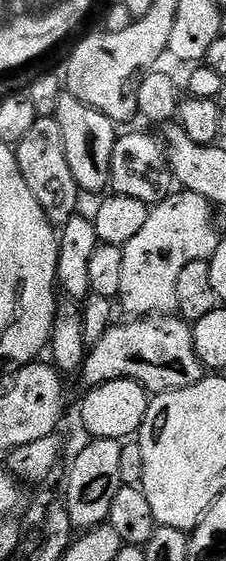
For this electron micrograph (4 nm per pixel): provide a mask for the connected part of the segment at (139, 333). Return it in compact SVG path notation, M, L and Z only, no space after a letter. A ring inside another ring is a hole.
M156 315L128 322L128 325L112 324L99 342L88 348L81 370L84 386L129 379L145 386L148 394L158 395L193 387L193 383L203 380L205 370L197 359L197 351L193 351L193 335L188 322L175 315Z

